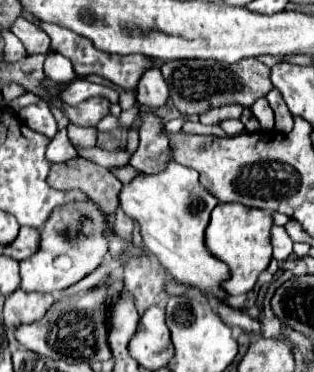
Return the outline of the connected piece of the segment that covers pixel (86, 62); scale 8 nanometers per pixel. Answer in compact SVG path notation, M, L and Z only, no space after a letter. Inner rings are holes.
M40 23L42 31L50 37L50 47L52 51L68 57L76 69L78 75L82 73L94 73L94 75L100 75L112 83L116 83L118 87L124 87L124 89L134 89L138 85L138 79L148 71L148 69L154 69L154 67L160 67L160 63L156 63L154 59L150 59L142 54L129 54L118 55L104 53L104 51L98 51L90 39L82 37L82 35L76 35L74 31L70 29L64 29L56 23Z

